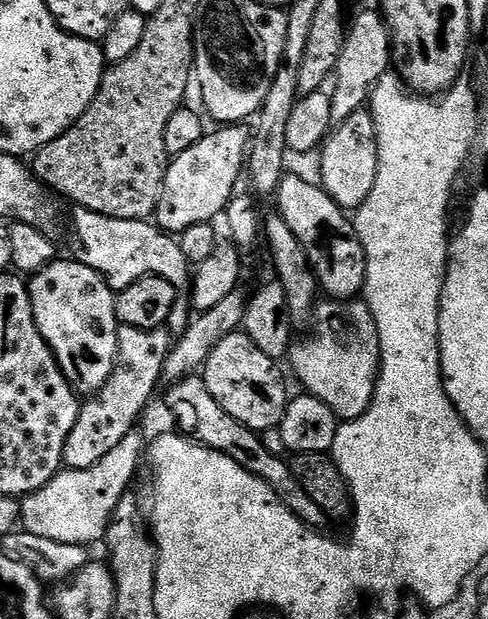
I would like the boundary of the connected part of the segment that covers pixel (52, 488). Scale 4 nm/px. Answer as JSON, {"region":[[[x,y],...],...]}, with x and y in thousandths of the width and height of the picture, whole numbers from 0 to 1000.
{"region":[[[285,693],[266,696],[221,735],[209,737],[209,743],[201,743],[201,750],[193,750],[184,756],[160,756],[158,759],[141,759],[137,756],[125,758],[123,764],[111,769],[111,775],[102,775],[102,782],[94,782],[78,795],[55,800],[55,803],[41,811],[41,850],[45,851],[47,861],[86,866],[92,872],[119,872],[119,879],[152,879],[154,882],[168,882],[174,885],[186,884],[186,876],[197,876],[203,869],[207,874],[221,861],[221,848],[230,845],[230,835],[242,821],[242,814],[252,808],[254,800],[264,796],[268,785],[262,784],[277,775],[279,764],[287,759],[287,746],[291,753],[291,742],[299,733],[299,708],[295,714],[295,708],[287,700],[289,696]]]}

